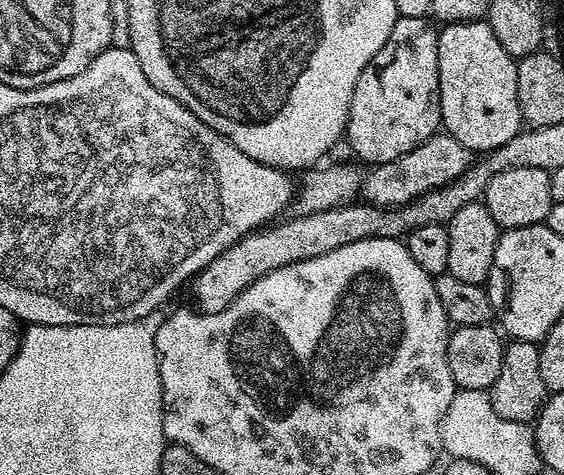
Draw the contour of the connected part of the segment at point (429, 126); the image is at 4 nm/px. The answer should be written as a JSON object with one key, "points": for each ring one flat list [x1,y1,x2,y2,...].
{"points":[[397,17,390,36,386,36,386,44,378,48,378,56,374,56,374,60,366,64,366,68,358,76,358,84,354,84,346,142,352,145,353,152,362,161,368,162,367,164,379,164,398,160,398,156,406,156,406,152,418,148,418,144,431,138,441,126,437,27,427,17]]}

